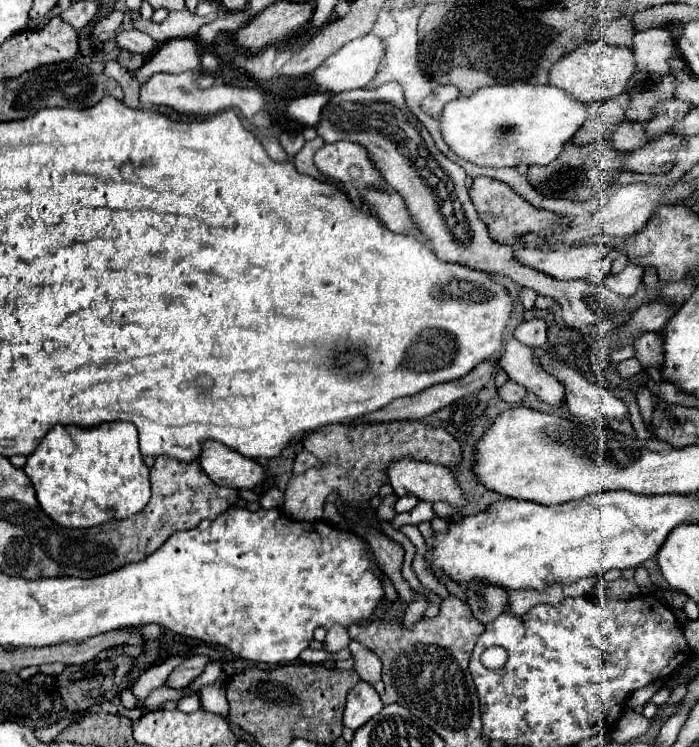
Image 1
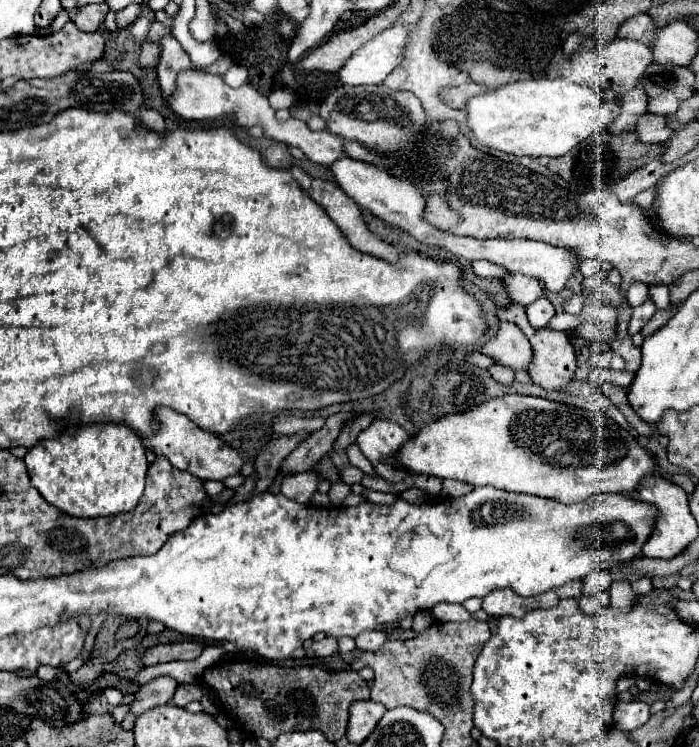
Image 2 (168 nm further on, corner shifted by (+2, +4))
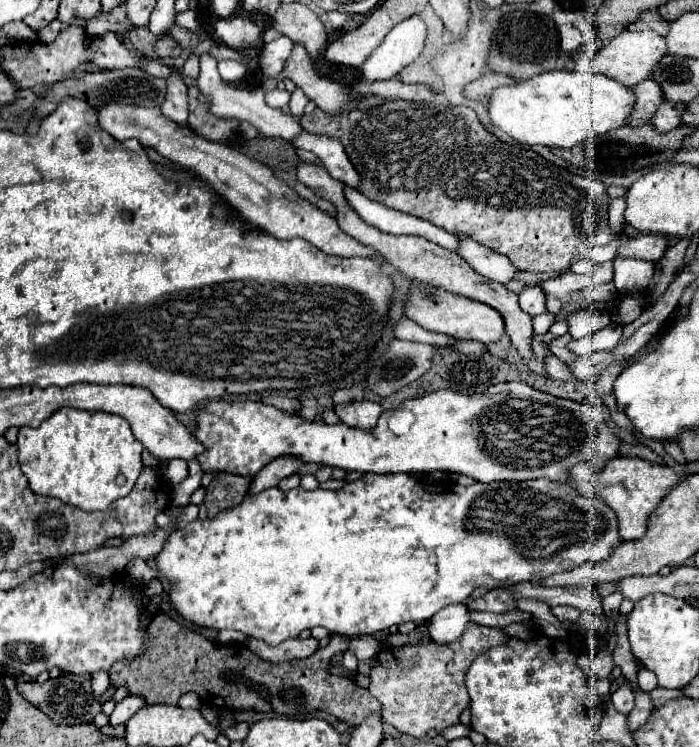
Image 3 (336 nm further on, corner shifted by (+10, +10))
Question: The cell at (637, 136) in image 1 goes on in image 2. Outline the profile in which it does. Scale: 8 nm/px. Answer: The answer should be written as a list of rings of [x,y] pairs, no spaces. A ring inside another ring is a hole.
[[[642,115],[634,127],[634,133],[642,143],[664,143],[672,131],[666,127],[666,117],[660,115]]]

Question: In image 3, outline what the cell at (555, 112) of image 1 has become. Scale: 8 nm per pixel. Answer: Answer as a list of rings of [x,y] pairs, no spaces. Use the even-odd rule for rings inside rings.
[[[548,71],[528,81],[496,89],[488,99],[490,119],[510,137],[526,145],[574,147],[626,125],[634,109],[634,91],[600,73]]]

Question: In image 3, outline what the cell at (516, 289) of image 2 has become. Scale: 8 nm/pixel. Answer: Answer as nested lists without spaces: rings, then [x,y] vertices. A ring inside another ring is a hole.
[[[462,239],[458,243],[456,253],[460,257],[464,257],[464,261],[480,275],[484,275],[486,279],[494,279],[502,285],[506,285],[510,279],[514,279],[516,271],[514,265],[510,265],[508,257],[502,257],[498,253],[494,253],[492,249],[476,243],[474,239]]]

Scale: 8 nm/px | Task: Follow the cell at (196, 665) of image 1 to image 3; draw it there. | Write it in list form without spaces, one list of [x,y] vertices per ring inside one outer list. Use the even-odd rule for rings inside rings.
[[[128,695],[126,699],[122,699],[116,707],[114,707],[114,711],[112,711],[112,715],[110,715],[110,725],[112,727],[116,727],[116,725],[126,725],[126,721],[144,705],[146,701],[142,699],[142,697],[138,697],[138,695]]]

